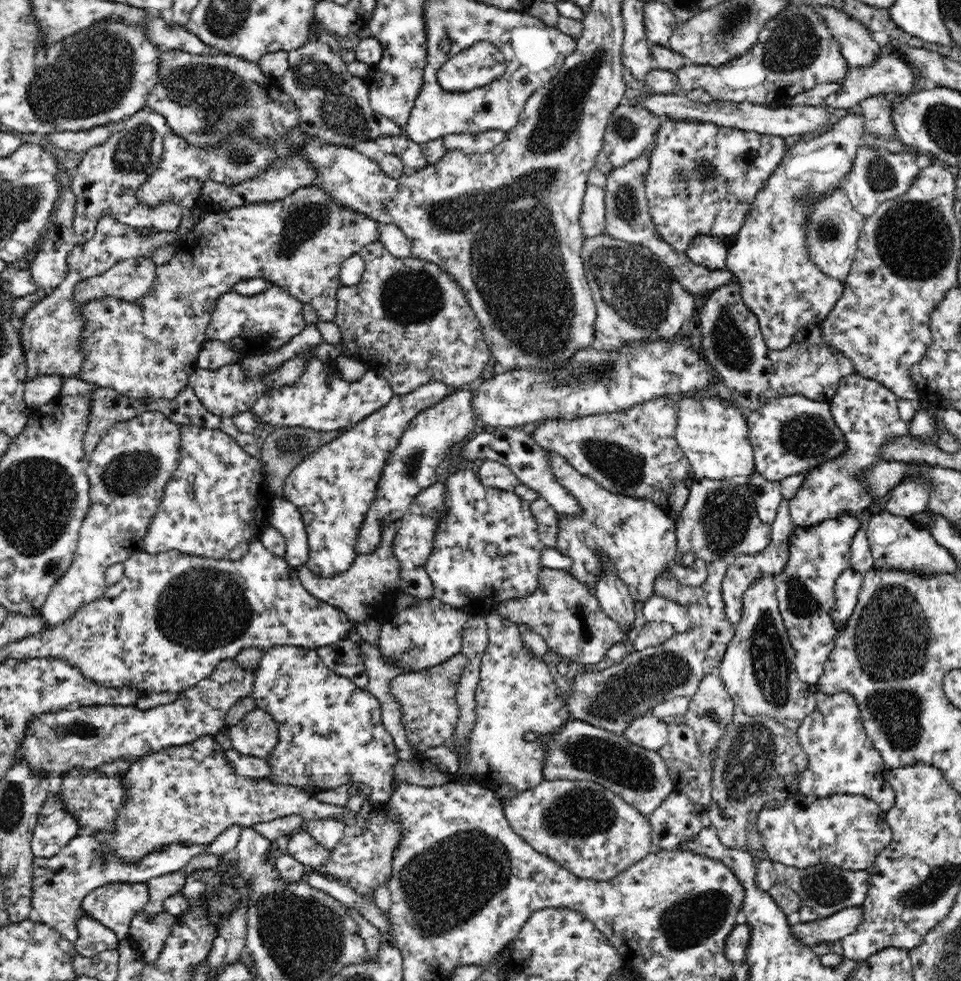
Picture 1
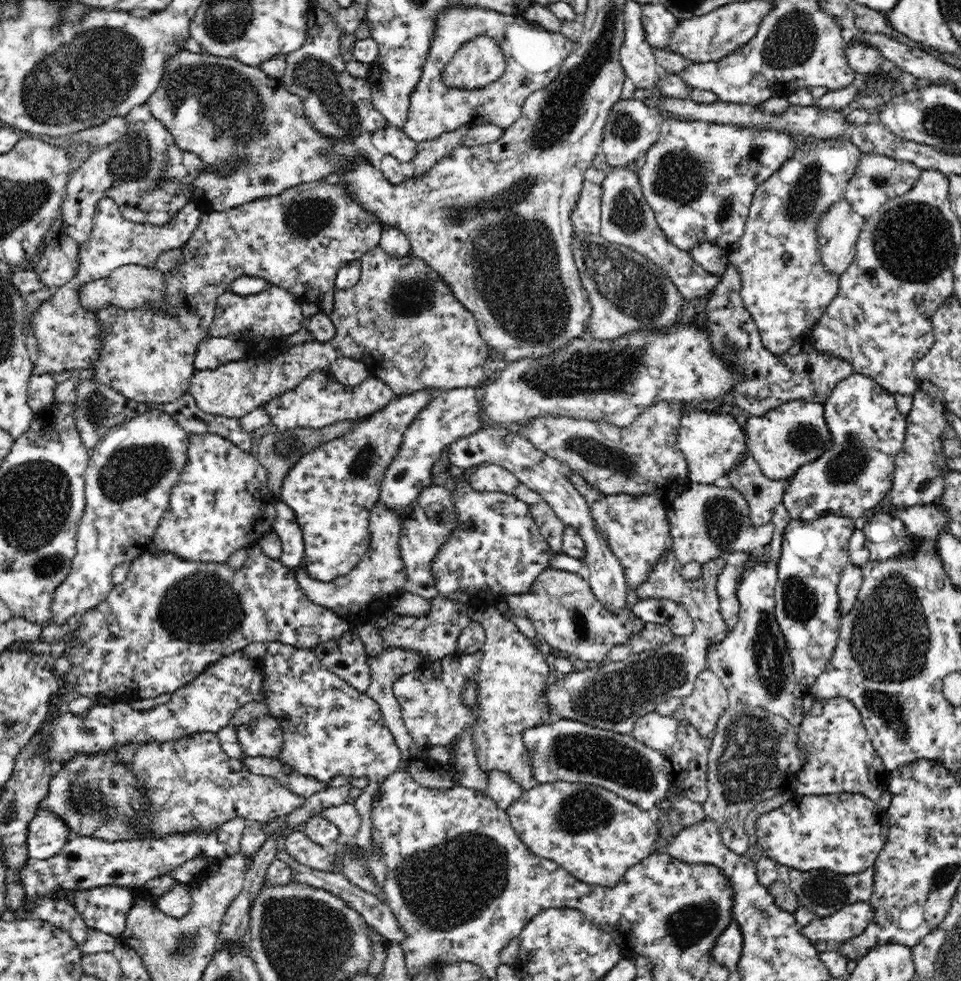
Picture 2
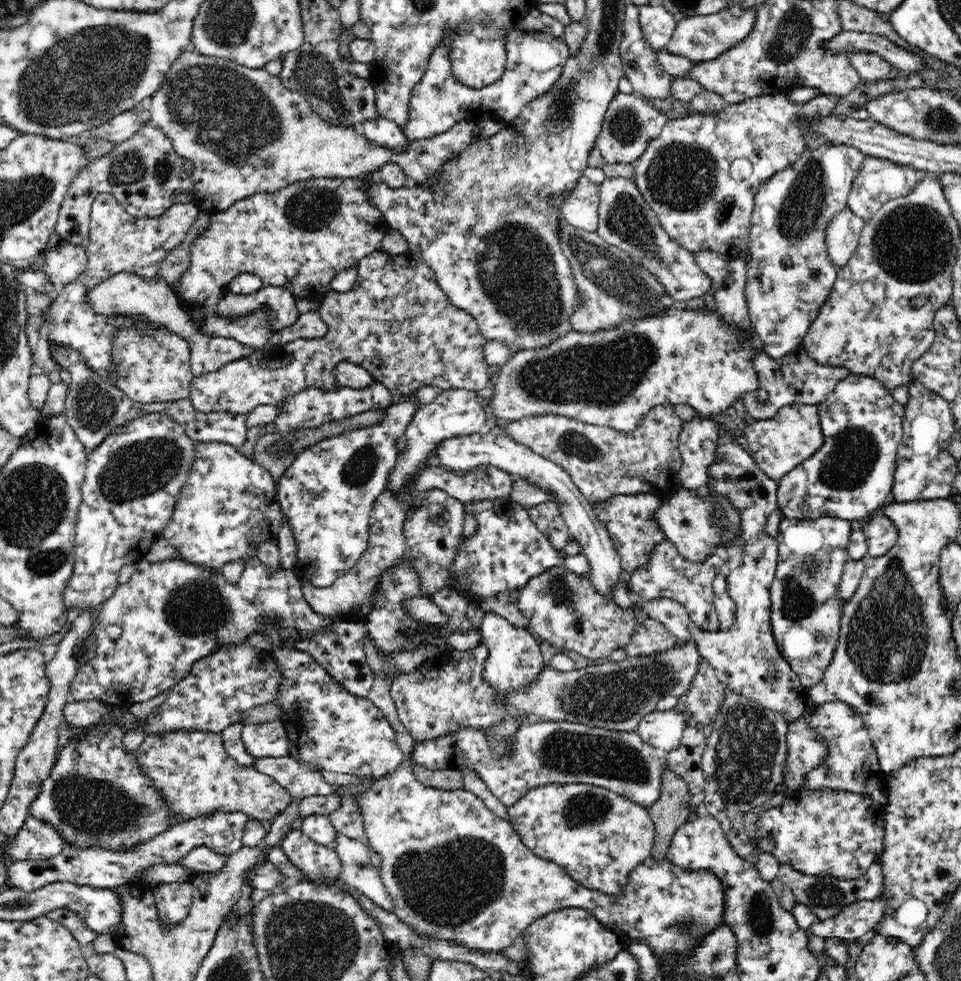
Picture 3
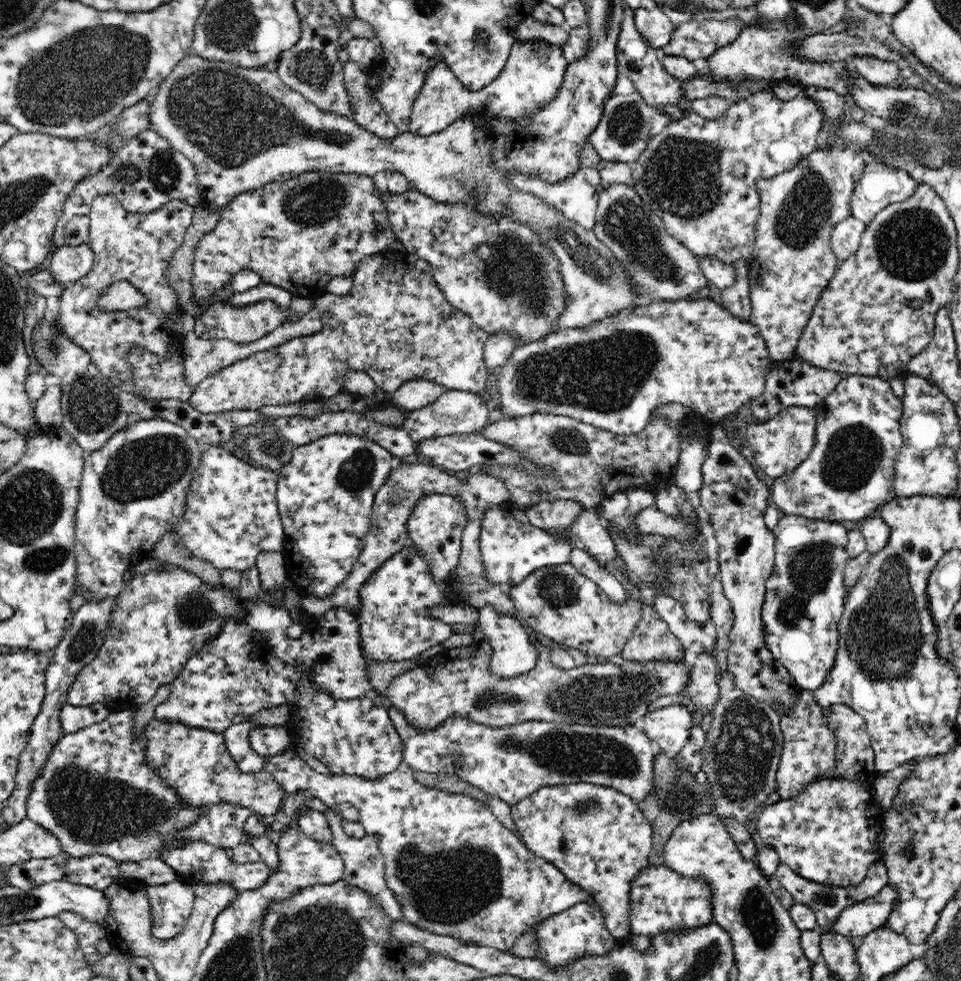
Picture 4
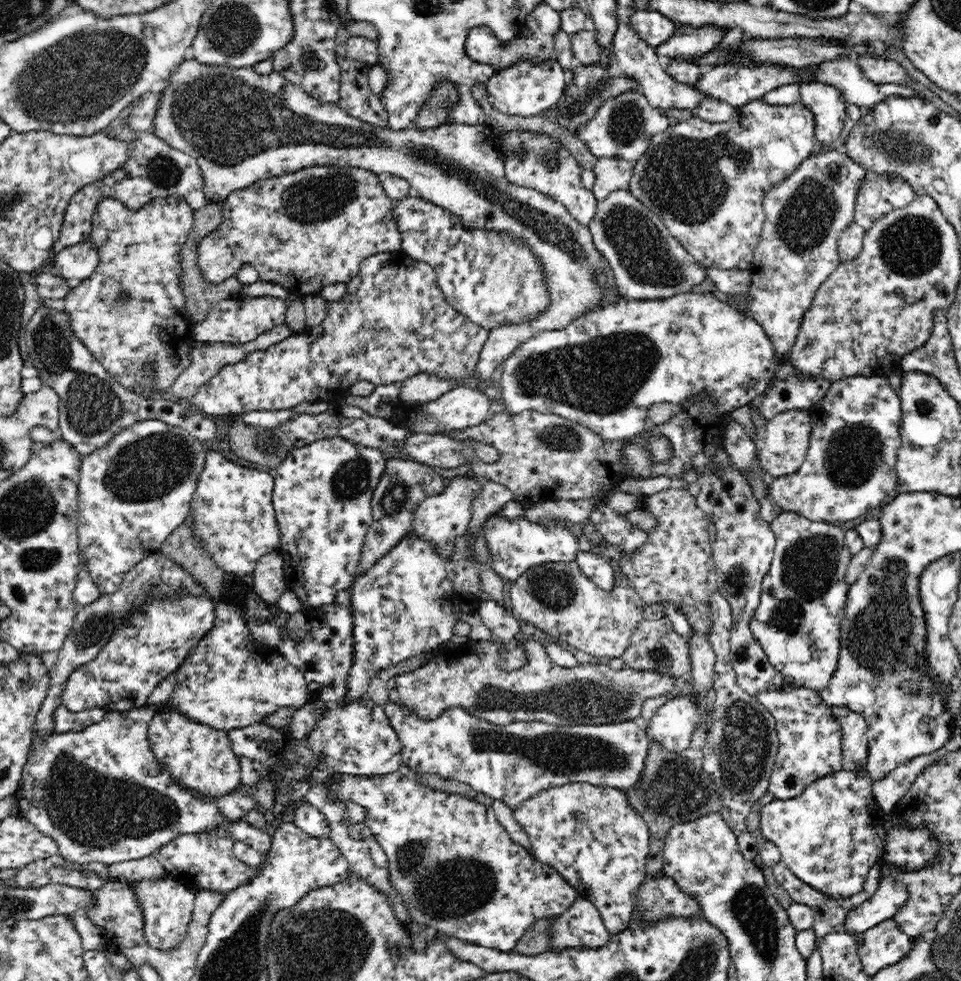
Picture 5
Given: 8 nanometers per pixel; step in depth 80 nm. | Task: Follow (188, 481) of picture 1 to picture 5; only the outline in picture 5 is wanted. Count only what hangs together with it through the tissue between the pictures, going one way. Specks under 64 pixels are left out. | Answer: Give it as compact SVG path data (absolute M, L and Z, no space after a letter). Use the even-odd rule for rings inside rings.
M208 451L191 500L189 516L193 516L195 535L226 573L253 574L260 557L278 551L279 523L272 507L274 481L268 472L236 465L218 451Z

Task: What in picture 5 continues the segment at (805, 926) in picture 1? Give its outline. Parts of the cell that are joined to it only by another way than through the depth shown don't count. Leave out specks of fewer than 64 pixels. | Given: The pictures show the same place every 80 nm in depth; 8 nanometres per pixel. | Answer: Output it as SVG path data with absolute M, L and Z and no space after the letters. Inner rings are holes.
M888 869L881 870L876 892L860 906L849 911L845 918L847 932L856 934L872 929L882 921L892 919L908 900L908 889L898 882Z

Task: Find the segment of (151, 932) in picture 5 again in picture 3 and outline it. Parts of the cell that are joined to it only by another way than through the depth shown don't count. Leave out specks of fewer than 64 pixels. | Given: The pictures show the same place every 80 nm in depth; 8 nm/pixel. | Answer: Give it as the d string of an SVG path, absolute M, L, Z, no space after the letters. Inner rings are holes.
M191 882L158 884L153 888L153 895L160 922L173 927L188 916L192 904L193 884Z

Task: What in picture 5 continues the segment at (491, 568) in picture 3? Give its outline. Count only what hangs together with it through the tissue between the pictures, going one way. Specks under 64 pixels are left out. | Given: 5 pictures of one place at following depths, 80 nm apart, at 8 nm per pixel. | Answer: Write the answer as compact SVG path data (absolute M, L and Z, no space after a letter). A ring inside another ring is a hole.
M493 515L484 522L486 551L494 572L506 580L515 581L532 566L544 562L572 562L580 552L578 537L571 529L554 522L542 526L524 519L508 519L506 516Z

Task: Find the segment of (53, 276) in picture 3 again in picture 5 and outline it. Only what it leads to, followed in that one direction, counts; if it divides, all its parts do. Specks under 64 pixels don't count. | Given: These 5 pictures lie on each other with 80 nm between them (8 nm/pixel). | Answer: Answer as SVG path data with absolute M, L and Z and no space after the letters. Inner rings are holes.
M89 239L67 248L51 260L52 271L68 282L79 283L87 279L96 270L100 255Z

